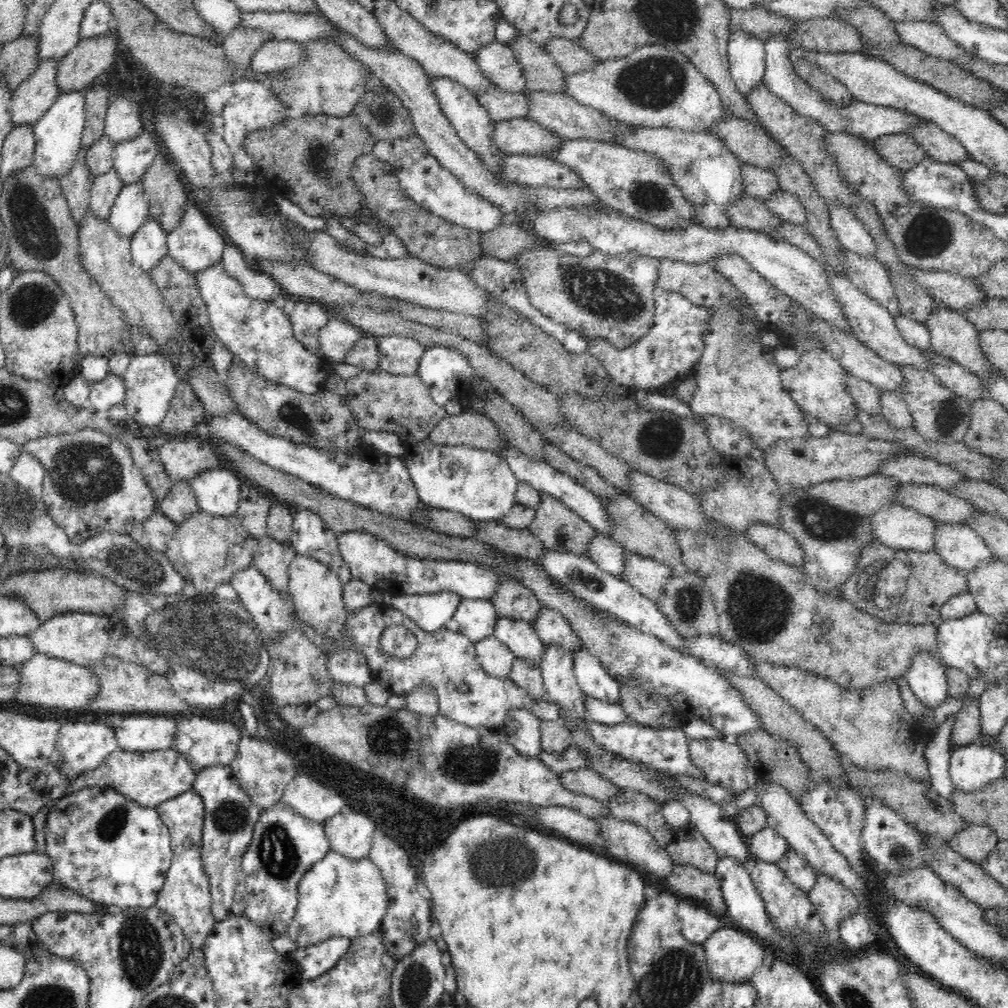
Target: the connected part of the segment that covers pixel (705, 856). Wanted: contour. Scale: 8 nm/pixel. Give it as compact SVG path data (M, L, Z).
M691 824L674 830L673 838L664 848L675 865L690 865L710 874L719 859L718 853Z

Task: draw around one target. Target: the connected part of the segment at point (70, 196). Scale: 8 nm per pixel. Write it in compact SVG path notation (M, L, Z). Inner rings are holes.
M80 149L72 168L59 178L62 192L69 204L77 228L79 228L85 212L90 210L89 200L94 177L84 161L86 160L86 151L87 149Z

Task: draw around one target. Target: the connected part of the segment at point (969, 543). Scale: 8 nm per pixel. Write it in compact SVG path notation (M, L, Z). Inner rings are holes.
M936 521L934 550L951 568L976 571L992 560L992 551L969 524Z

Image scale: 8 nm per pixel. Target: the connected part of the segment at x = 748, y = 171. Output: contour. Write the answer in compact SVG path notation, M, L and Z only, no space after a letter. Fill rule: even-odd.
M742 163L740 173L742 173L744 192L752 198L768 200L770 196L781 190L778 177L770 170Z

